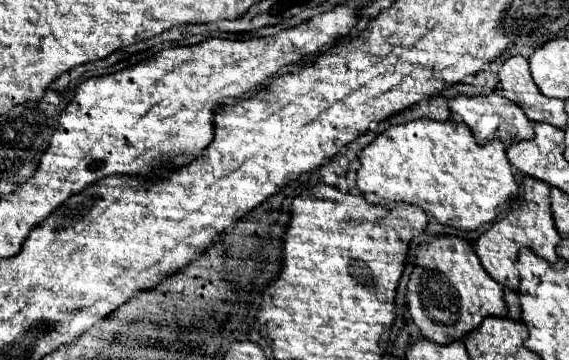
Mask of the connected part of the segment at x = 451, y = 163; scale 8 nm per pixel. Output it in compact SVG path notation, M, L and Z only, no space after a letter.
M415 119L405 125L393 125L379 133L373 143L359 151L361 167L357 171L357 189L365 195L369 203L389 205L399 202L419 205L423 211L433 213L439 223L451 225L455 229L473 231L497 217L497 209L517 195L519 185L515 183L513 169L505 155L505 145L493 141L487 145L477 145L469 133L469 127L457 119L433 121Z

